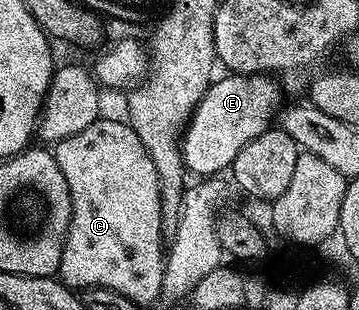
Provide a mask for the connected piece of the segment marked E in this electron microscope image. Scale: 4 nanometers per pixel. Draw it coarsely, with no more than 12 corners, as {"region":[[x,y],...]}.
{"region":[[269,74],[211,82],[182,136],[187,172],[214,177],[283,106]]}

